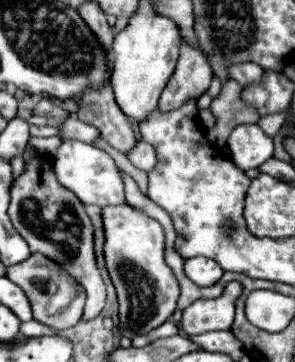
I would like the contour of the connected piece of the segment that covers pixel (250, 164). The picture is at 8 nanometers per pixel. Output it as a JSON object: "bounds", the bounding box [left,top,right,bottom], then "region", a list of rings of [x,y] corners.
{"bounds":[228,124,274,170],"region":[[[240,124],[232,130],[228,138],[232,160],[240,170],[260,168],[268,158],[272,158],[274,144],[256,124]]]}

